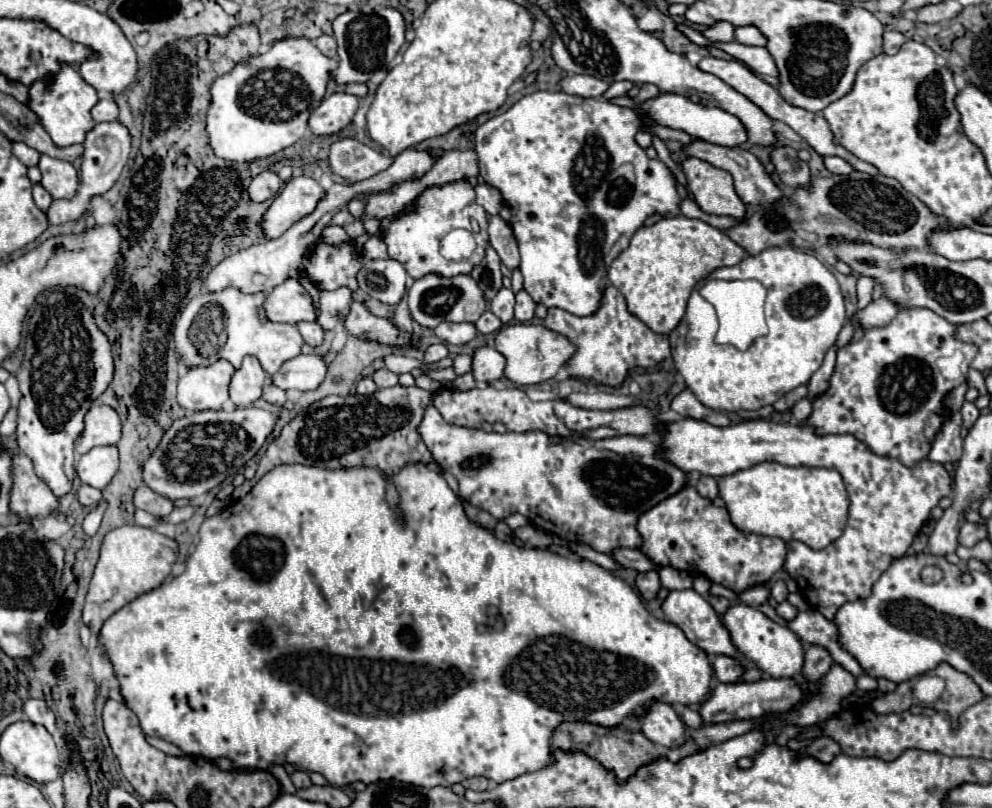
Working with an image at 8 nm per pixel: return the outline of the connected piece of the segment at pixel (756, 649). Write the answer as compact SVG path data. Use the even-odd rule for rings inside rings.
M733 604L725 614L721 614L723 626L729 630L733 646L751 660L757 668L767 672L773 678L791 678L801 672L803 666L803 646L797 634L793 634L787 626L781 626L769 620L763 612L747 604Z

